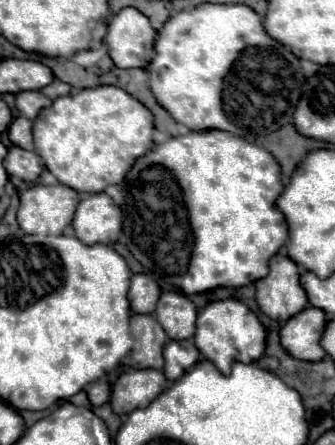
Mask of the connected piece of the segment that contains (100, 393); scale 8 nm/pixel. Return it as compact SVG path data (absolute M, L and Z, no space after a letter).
M96 381L96 383L90 383L86 387L86 393L88 393L90 403L94 407L98 407L98 405L104 405L110 399L110 385L106 381Z

